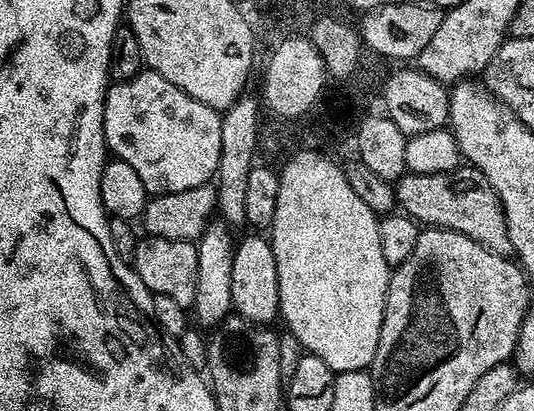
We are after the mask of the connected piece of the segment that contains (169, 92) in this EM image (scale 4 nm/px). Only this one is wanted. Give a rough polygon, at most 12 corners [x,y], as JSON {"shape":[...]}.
{"shape":[[149,70],[106,89],[107,149],[150,196],[215,179],[219,109]]}

